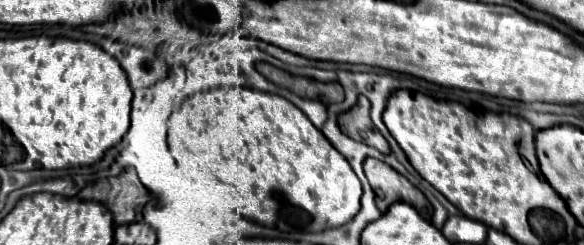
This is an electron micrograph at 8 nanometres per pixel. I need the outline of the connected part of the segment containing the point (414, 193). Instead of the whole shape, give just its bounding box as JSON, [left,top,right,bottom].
[364,158,432,220]

